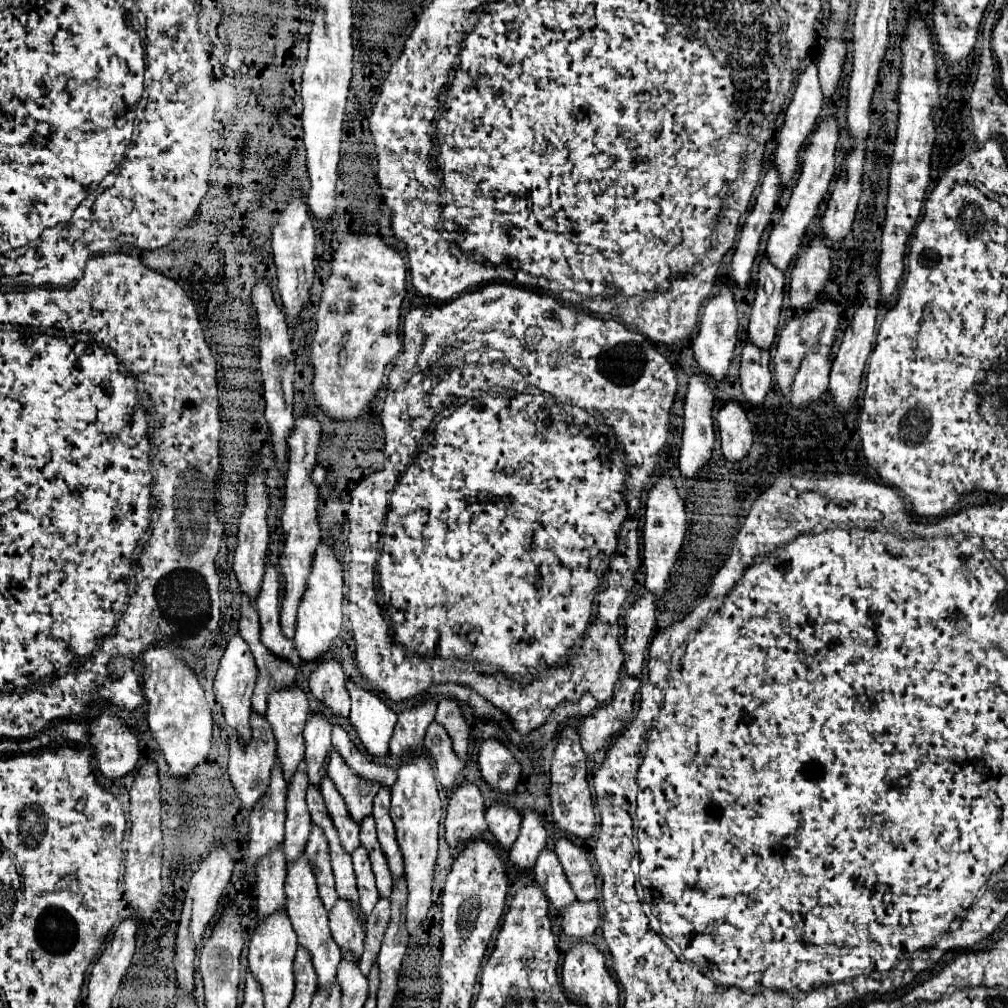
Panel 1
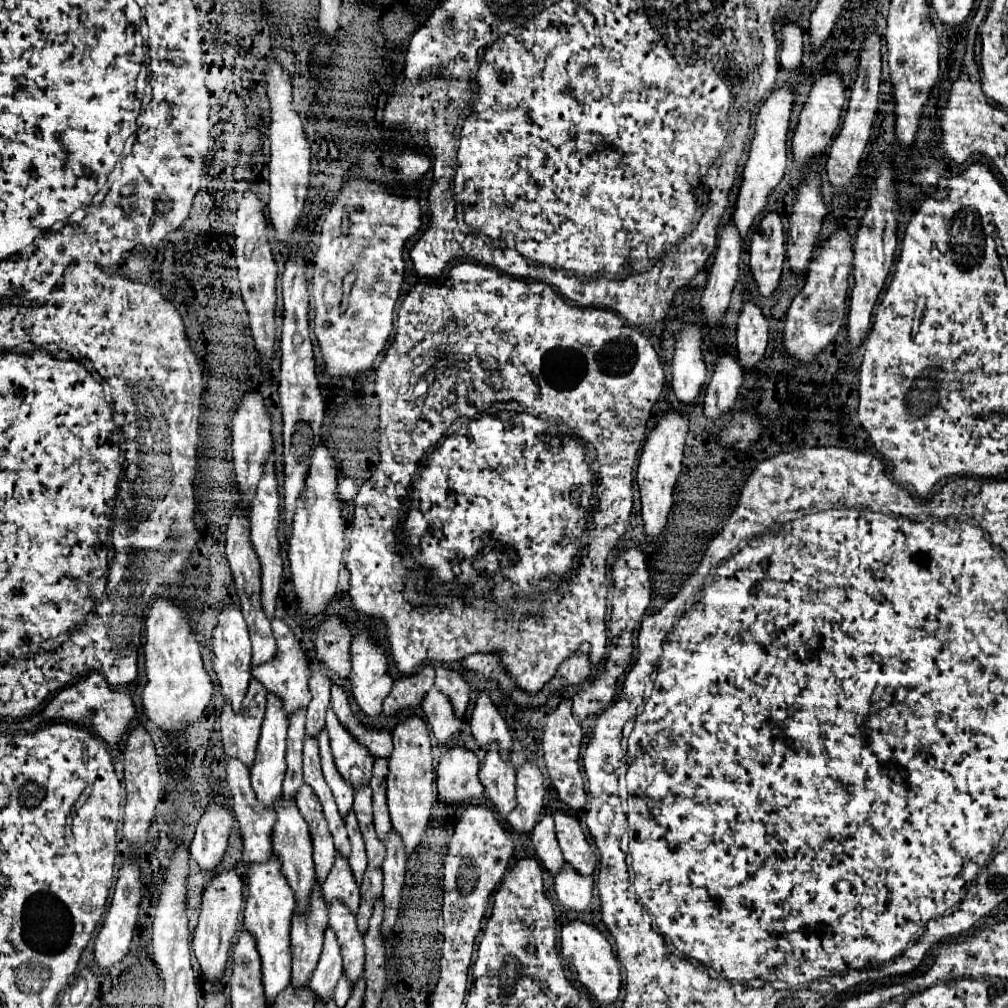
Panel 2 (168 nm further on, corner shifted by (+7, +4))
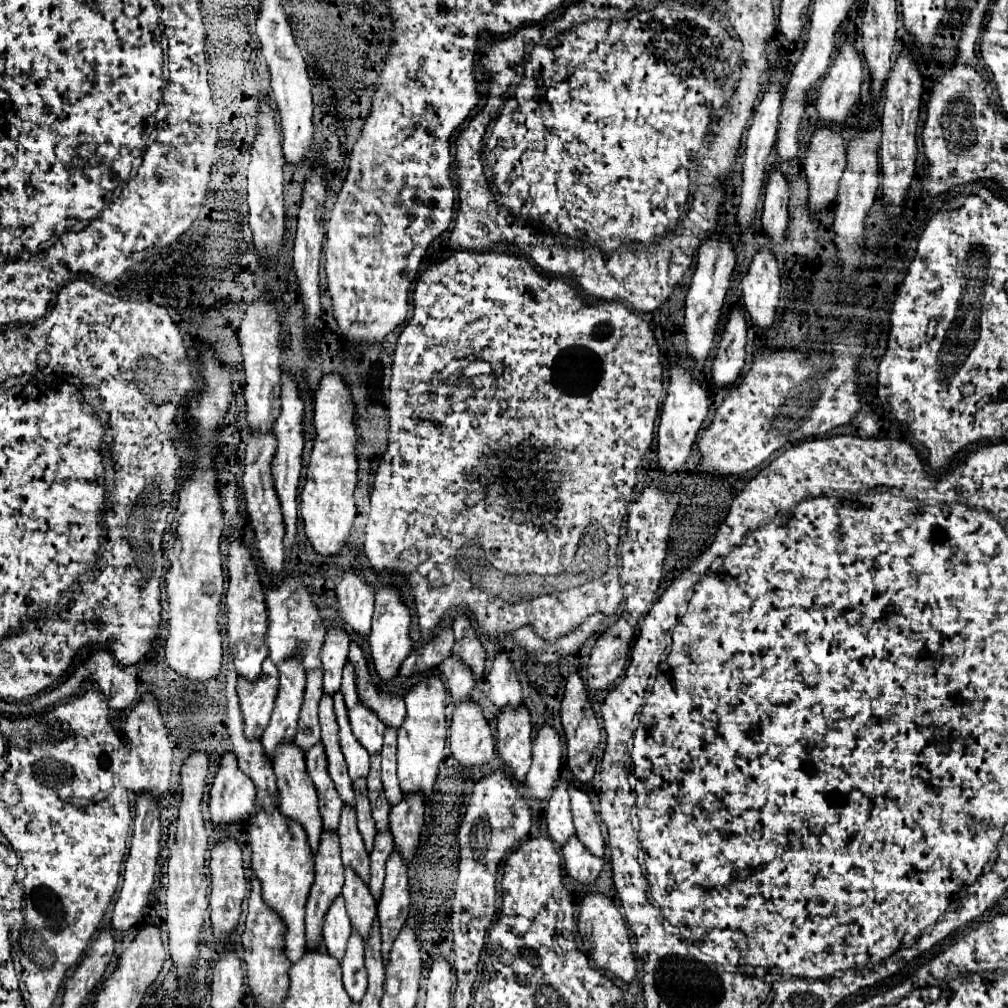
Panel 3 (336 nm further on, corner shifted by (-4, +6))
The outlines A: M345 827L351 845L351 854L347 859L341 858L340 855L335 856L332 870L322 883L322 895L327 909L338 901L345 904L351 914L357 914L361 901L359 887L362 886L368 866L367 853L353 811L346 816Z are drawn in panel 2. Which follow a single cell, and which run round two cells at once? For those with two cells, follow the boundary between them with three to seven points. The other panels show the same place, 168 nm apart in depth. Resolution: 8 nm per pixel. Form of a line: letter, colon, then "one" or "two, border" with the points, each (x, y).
A: two, border (347, 859), (346, 861), (354, 881), (359, 886)

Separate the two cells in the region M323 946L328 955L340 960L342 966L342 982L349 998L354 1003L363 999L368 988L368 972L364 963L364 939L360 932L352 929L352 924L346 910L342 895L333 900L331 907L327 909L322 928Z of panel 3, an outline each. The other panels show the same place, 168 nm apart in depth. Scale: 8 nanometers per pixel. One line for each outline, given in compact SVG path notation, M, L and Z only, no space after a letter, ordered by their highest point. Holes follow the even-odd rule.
M342 895L333 900L331 907L327 909L323 921L322 938L323 946L328 955L336 960L343 960L347 942L352 932L352 924L346 910Z
M352 929L340 964L347 995L354 1003L360 1003L368 988L368 972L364 963L364 939L355 929Z

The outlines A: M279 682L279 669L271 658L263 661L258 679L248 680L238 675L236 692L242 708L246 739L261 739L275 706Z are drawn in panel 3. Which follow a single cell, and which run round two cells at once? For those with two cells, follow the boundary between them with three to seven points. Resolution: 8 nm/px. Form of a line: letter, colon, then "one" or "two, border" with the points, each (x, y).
A: one

